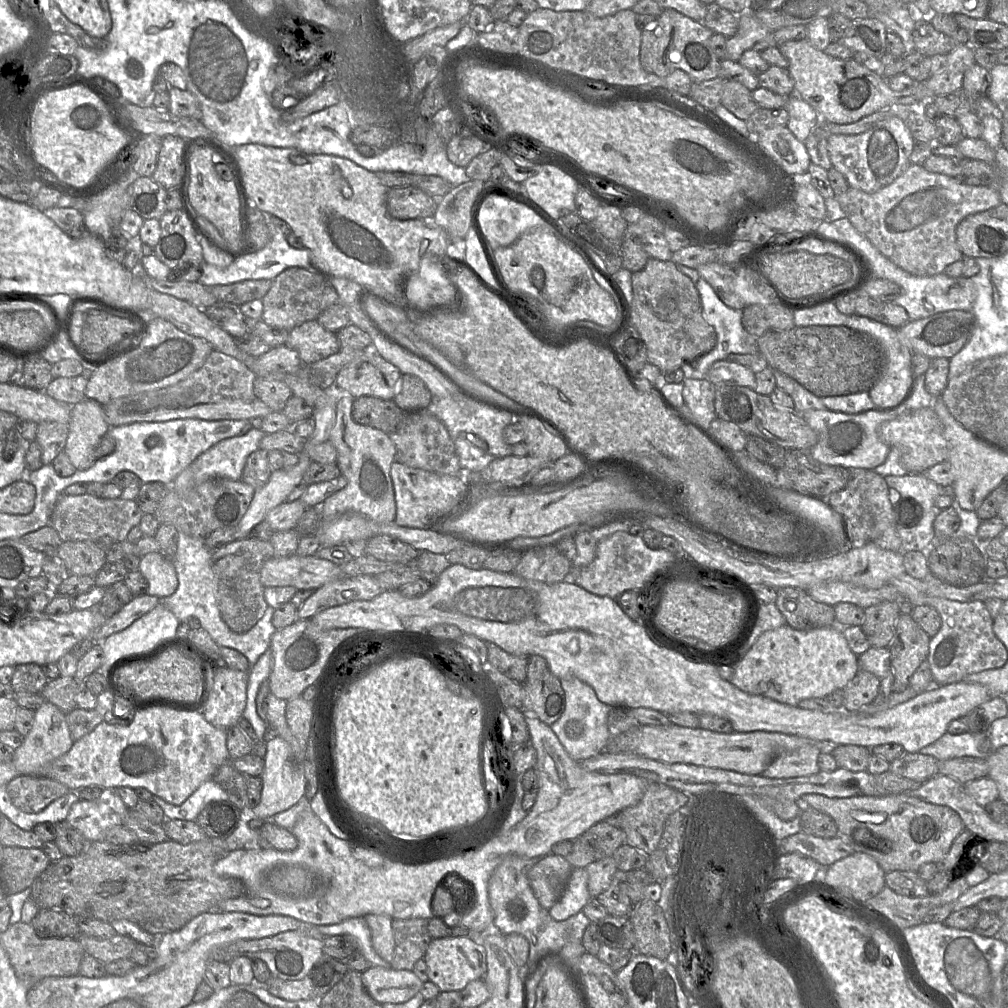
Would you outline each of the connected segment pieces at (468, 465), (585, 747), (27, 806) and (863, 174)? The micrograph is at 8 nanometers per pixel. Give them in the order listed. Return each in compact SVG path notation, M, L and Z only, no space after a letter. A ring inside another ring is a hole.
M459 390L458 394L452 394L451 396L445 398L434 398L432 396L432 402L427 409L419 411L430 412L445 425L451 439L454 442L455 450L462 468L462 474L479 473L493 460L512 455L511 445L507 444L503 439L504 429L510 425L516 417L516 415L509 410L501 409L482 401L468 399L462 394L462 390Z
M575 676L563 677L560 681L565 695L565 707L560 718L550 727L572 759L579 762L595 757L605 750L610 739L608 716L611 707L597 698L590 685Z
M20 774L6 784L6 790L12 803L27 813L42 811L51 802L71 791L54 779Z
M892 116L859 134L829 135L828 152L832 166L845 176L850 187L874 193L891 184L909 168L914 142L905 121Z

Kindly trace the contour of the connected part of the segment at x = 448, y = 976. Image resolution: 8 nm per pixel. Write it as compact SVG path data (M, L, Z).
M468 936L432 939L423 957L428 977L441 992L462 991L469 982L483 979L487 972L486 951L482 944Z

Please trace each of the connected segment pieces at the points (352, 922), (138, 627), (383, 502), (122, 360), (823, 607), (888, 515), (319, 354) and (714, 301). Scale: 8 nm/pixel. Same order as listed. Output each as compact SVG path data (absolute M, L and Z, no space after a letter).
M353 917L332 925L318 925L317 928L325 937L336 935L353 936L356 939L358 951L371 966L390 967L390 963L375 952L371 941L371 931L364 917Z
M158 605L123 631L112 634L101 641L104 653L101 671L107 678L112 668L120 661L134 656L150 655L162 646L176 641L179 639L176 636L179 624L179 619L166 606Z
M339 392L337 415L329 440L335 446L340 472L348 484L342 490L328 497L322 504L322 517L331 521L338 516L355 512L380 523L395 521L396 503L390 476L392 463L397 459L397 450L389 434L357 423L353 419L354 397Z
M151 317L147 334L135 350L95 367L88 378L85 397L103 405L118 398L174 385L198 370L212 350L205 340L183 332L167 320Z
M784 587L778 589L775 604L785 618L786 624L793 629L811 630L836 625L834 606L814 600L807 591L800 588Z
M854 468L849 469L849 479L845 487L826 499L828 505L842 517L845 533L852 545L870 543L889 525L894 524L888 490L885 479L873 470Z
M311 320L294 327L285 343L296 350L303 364L317 362L341 350L338 335Z
M699 278L696 283L696 289L701 300L703 318L714 328L717 335L717 344L708 354L693 363L683 364L680 369L684 372L685 379L701 380L707 379L707 372L715 362L727 360L731 354L757 353L757 339L744 329L742 325L742 310L735 310L725 305L704 278Z

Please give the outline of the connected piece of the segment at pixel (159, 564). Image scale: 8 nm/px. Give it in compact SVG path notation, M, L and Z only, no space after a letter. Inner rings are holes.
M154 552L142 557L139 571L148 582L147 593L151 596L166 598L177 590L176 568L172 559L162 553Z

